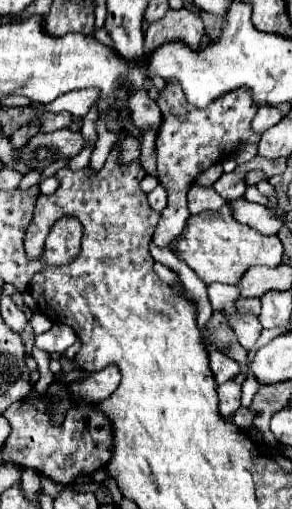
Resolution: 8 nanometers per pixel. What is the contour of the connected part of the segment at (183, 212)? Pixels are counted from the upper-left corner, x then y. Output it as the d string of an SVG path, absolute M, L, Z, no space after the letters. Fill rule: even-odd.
M166 87L158 99L158 105L164 115L164 121L156 139L158 177L160 177L160 185L168 191L168 207L162 211L162 217L158 221L152 241L158 247L170 247L172 239L176 239L176 235L184 231L186 221L190 217L190 211L186 205L186 193L194 185L196 177L202 171L206 171L210 165L232 157L238 143L260 141L260 135L250 131L250 123L258 107L256 103L252 103L252 99L248 99L248 91L236 91L232 95L224 95L224 99L216 99L212 107L204 111L196 111L194 107L188 107L188 101L184 99L184 93L180 91L180 87Z

